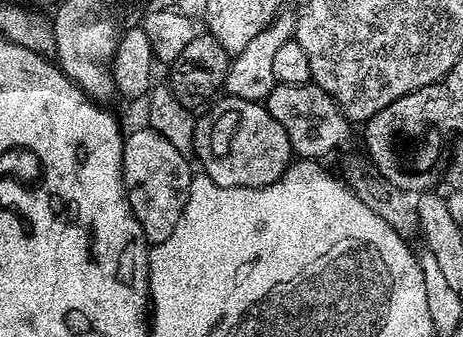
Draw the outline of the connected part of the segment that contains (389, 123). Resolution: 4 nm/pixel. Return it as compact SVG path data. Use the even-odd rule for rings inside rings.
M433 82L416 92L400 96L400 100L396 100L376 116L367 118L364 123L364 129L366 129L366 150L370 153L369 161L382 174L384 180L390 180L392 184L400 189L426 192L433 187L430 185L437 178L440 178L439 171L437 174L437 169L434 166L430 166L426 170L422 170L422 168L416 170L414 168L414 174L400 172L398 166L396 166L396 136L398 136L400 128L410 120L410 124L416 124L416 130L420 130L424 126L424 122L420 122L420 120L430 118L430 106L438 106L438 104L430 104L430 102L438 102L438 100L432 100L432 98L438 98L438 94L446 94L446 84Z

